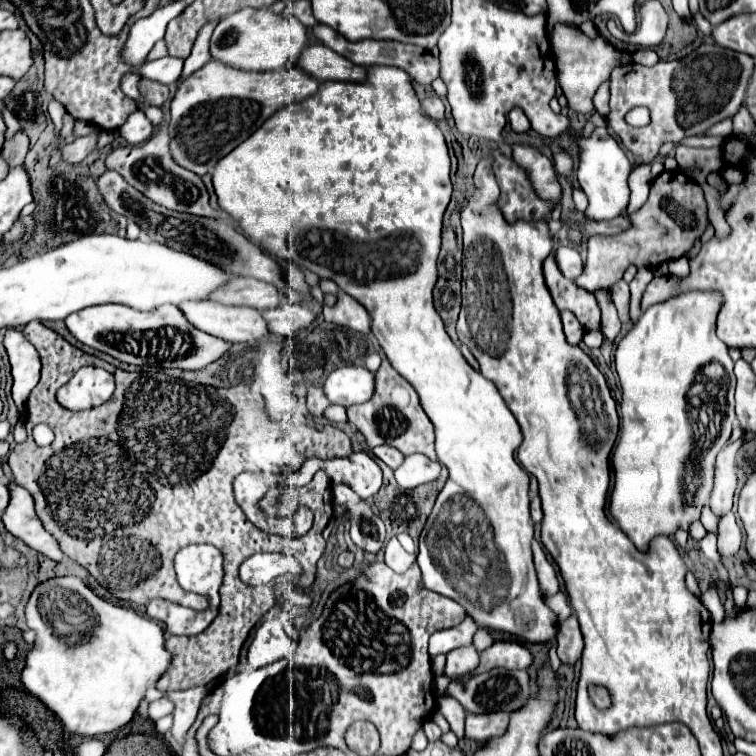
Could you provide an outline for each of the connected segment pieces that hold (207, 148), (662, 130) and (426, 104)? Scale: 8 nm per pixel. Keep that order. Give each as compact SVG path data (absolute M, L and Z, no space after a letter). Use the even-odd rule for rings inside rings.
M212 59L190 75L176 91L170 109L170 153L178 165L204 175L216 161L246 141L270 115L290 103L298 103L320 89L320 81L298 67L280 71L242 71Z
M702 43L696 51L692 51L684 59L658 61L654 67L644 67L636 63L622 65L614 69L614 73L610 75L610 113L606 117L608 129L620 137L622 145L630 153L634 153L636 157L640 155L644 163L650 163L664 143L680 143L684 137L700 135L712 125L728 117L734 117L744 101L752 67L754 67L754 61L750 57L746 57L744 53L734 53L730 49L724 49L716 43ZM634 107L650 109L650 123L646 127L632 127L624 121L626 113Z
M436 95L426 97L426 99L422 101L422 109L424 109L424 113L426 113L428 117L432 117L432 119L436 119L436 121L444 117L444 103L442 103Z

